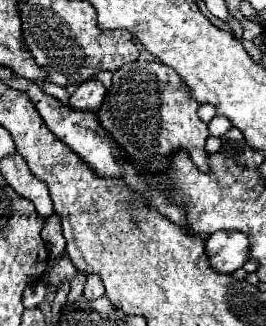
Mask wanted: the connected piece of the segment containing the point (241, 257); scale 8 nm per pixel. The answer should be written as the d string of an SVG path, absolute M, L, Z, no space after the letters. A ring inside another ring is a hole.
M217 231L207 237L205 253L219 273L233 273L249 259L249 239L237 231Z

